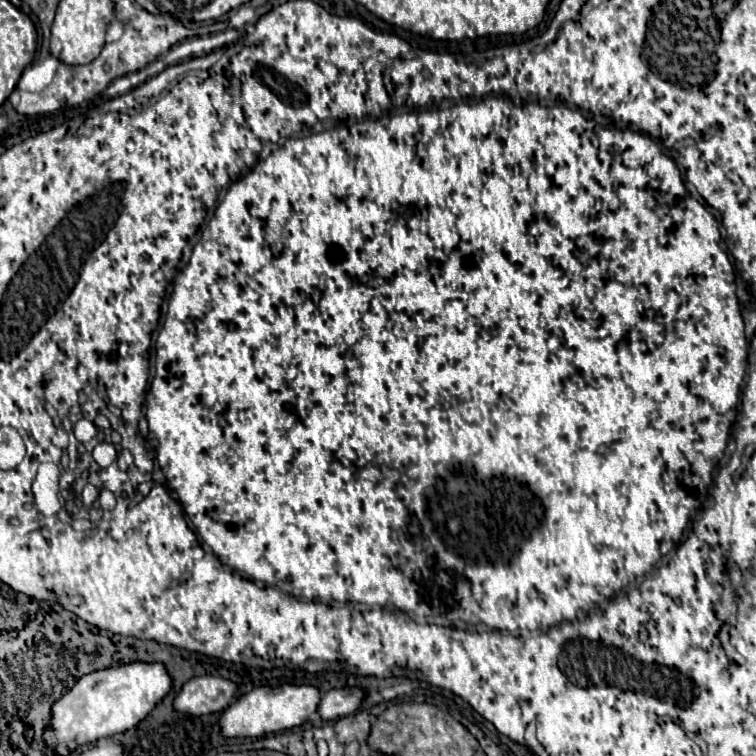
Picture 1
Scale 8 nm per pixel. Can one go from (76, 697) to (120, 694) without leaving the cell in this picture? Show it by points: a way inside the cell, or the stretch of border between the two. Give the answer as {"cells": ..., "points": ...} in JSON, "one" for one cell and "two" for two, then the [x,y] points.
{"cells":"one","points":[[98,703]]}

